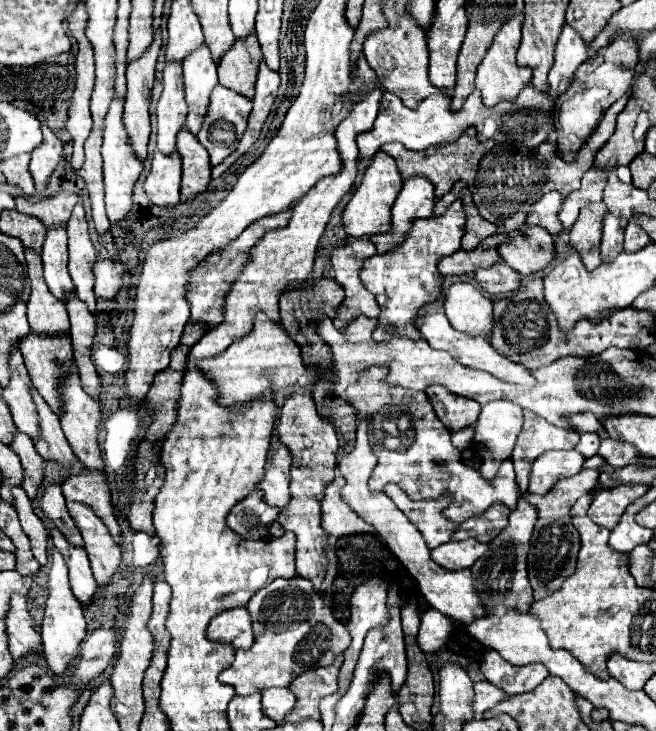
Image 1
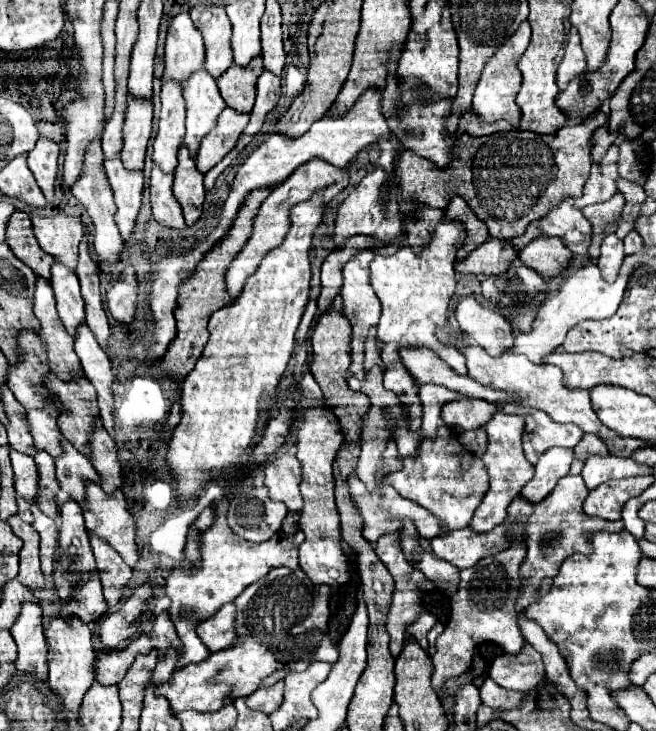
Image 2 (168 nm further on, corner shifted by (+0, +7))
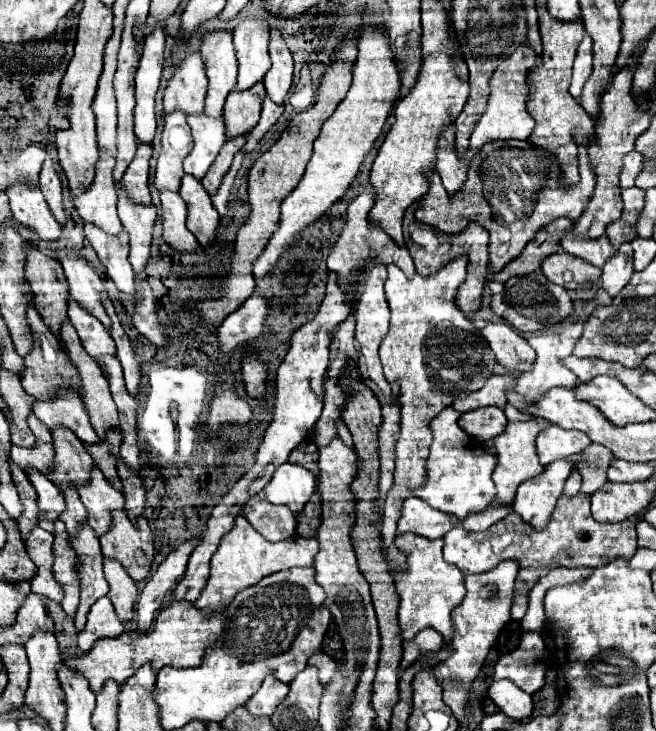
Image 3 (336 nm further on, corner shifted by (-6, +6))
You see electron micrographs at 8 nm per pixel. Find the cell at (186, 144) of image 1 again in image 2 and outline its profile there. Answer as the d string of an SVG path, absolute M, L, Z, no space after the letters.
M181 147L179 151L179 165L173 175L175 175L173 195L183 209L185 223L193 225L201 217L205 189L203 189L203 175L197 171L195 161L191 159L185 147Z

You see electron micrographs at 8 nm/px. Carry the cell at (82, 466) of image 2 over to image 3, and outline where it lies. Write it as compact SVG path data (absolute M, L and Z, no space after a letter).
M97 466L89 472L89 482L75 486L81 502L87 508L87 522L97 536L105 534L107 524L111 522L111 510L123 508L123 494L111 486L109 480L101 474Z

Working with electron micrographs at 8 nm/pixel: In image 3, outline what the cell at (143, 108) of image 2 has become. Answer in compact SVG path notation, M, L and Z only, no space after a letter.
M139 142L137 154L133 162L129 164L125 176L121 178L123 186L127 188L127 194L131 194L133 202L151 202L149 194L149 158L151 158L151 144Z

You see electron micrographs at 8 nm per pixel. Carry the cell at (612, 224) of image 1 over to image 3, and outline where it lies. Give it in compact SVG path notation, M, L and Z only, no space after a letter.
M625 242L619 246L617 254L601 268L601 286L603 290L607 290L607 294L617 296L621 292L621 288L629 282L631 274L633 274L633 264L631 264L631 244Z

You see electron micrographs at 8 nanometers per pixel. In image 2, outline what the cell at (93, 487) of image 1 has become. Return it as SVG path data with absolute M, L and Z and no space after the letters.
M87 483L87 499L85 499L85 525L87 525L87 531L91 531L93 535L97 535L99 539L107 541L121 557L123 561L135 569L137 561L139 561L139 551L137 551L137 545L135 545L135 521L131 517L131 513L127 511L127 501L123 497L123 493L117 489L115 493L105 493L99 485L95 483Z

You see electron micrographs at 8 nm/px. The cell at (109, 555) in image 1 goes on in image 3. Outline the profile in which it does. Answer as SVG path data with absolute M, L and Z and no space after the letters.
M105 558L105 578L109 582L109 600L115 606L117 616L125 622L133 618L133 604L137 598L137 582L127 574L127 570L115 560L115 558Z

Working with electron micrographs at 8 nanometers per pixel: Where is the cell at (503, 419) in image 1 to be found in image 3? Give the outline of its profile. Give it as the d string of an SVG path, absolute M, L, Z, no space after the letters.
M533 418L529 422L509 422L505 432L493 438L495 448L497 448L497 468L493 472L497 496L493 498L491 506L511 506L519 484L533 476L539 476L543 472L543 466L539 464L539 458L535 454L535 438L543 426L545 426L545 420L537 420L537 418Z

